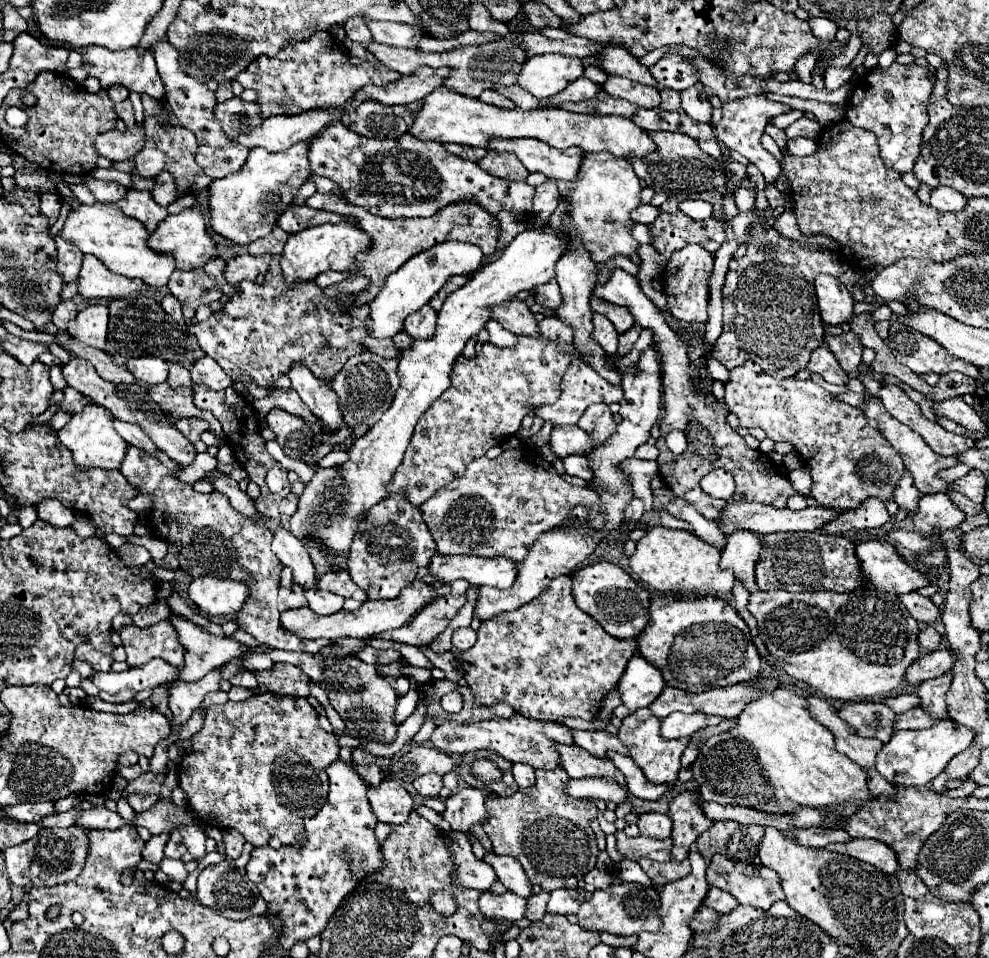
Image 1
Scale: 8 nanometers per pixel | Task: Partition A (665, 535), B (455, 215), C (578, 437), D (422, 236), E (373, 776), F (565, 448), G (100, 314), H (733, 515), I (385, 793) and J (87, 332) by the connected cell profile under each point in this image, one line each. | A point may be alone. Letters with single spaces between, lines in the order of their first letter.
A
B D
C F
E
G J
H
I

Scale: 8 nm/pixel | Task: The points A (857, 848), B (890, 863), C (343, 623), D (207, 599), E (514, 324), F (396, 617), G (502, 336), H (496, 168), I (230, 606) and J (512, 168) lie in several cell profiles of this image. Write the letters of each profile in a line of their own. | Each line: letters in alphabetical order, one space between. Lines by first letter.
A B
C F
D I
E
G
H J

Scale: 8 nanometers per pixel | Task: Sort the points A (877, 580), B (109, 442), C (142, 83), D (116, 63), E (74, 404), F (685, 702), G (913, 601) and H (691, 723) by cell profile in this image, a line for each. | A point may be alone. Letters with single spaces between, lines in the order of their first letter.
A
B
C D
E
F
G
H

